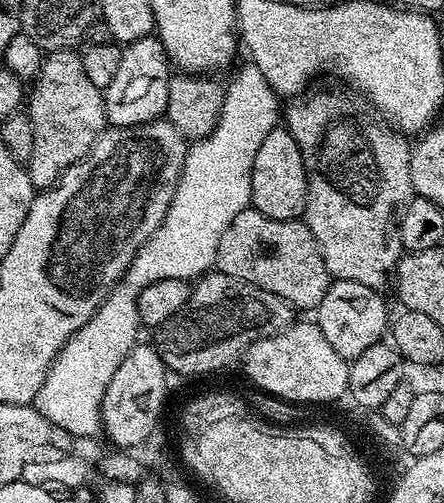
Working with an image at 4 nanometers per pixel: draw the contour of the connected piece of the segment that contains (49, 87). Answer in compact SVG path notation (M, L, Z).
M77 49L52 50L41 59L38 73L32 79L32 85L28 90L28 113L32 124L32 156L28 163L30 179L36 188L49 188L57 182L61 176L71 166L80 161L97 140L98 135L107 129L106 120L106 99L103 91L88 80L84 73L82 55Z

